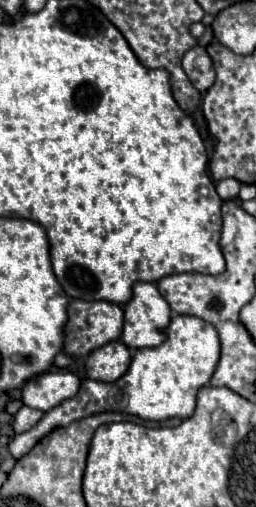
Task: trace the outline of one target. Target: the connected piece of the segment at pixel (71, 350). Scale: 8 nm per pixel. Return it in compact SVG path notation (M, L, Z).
M70 300L68 322L64 326L64 352L72 358L88 356L92 348L120 338L124 316L112 302Z

